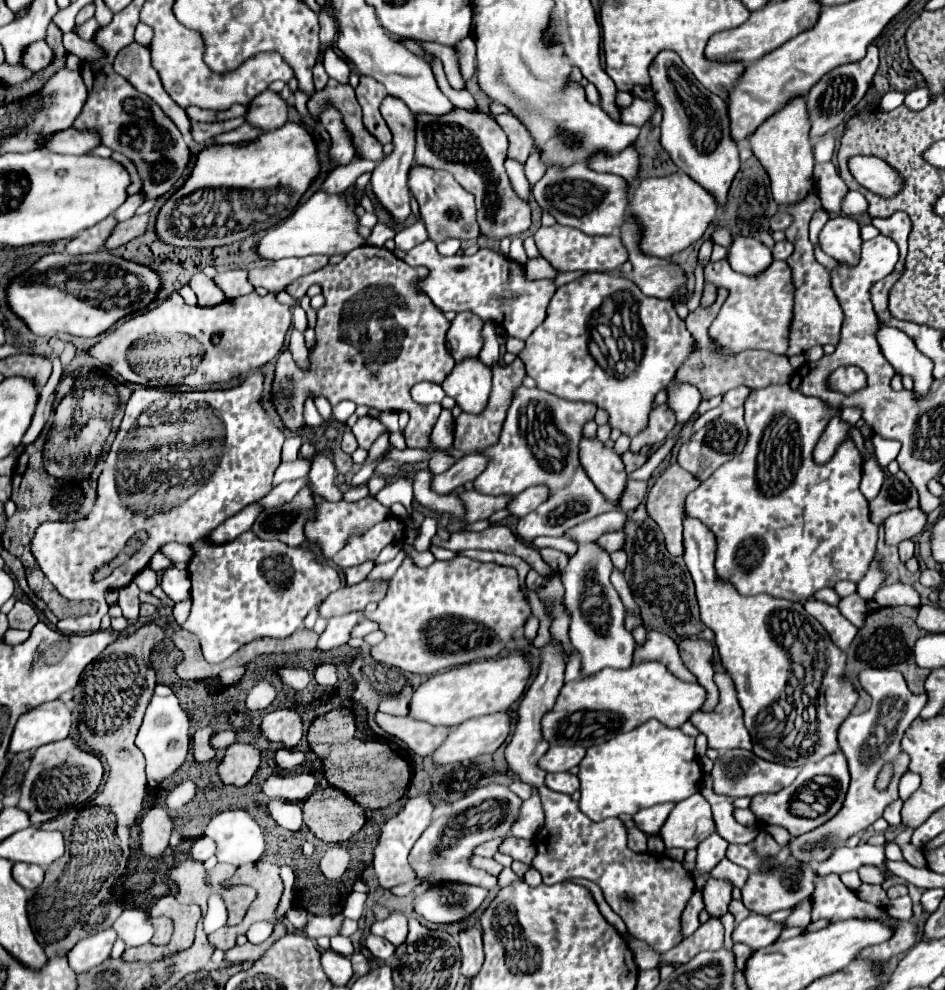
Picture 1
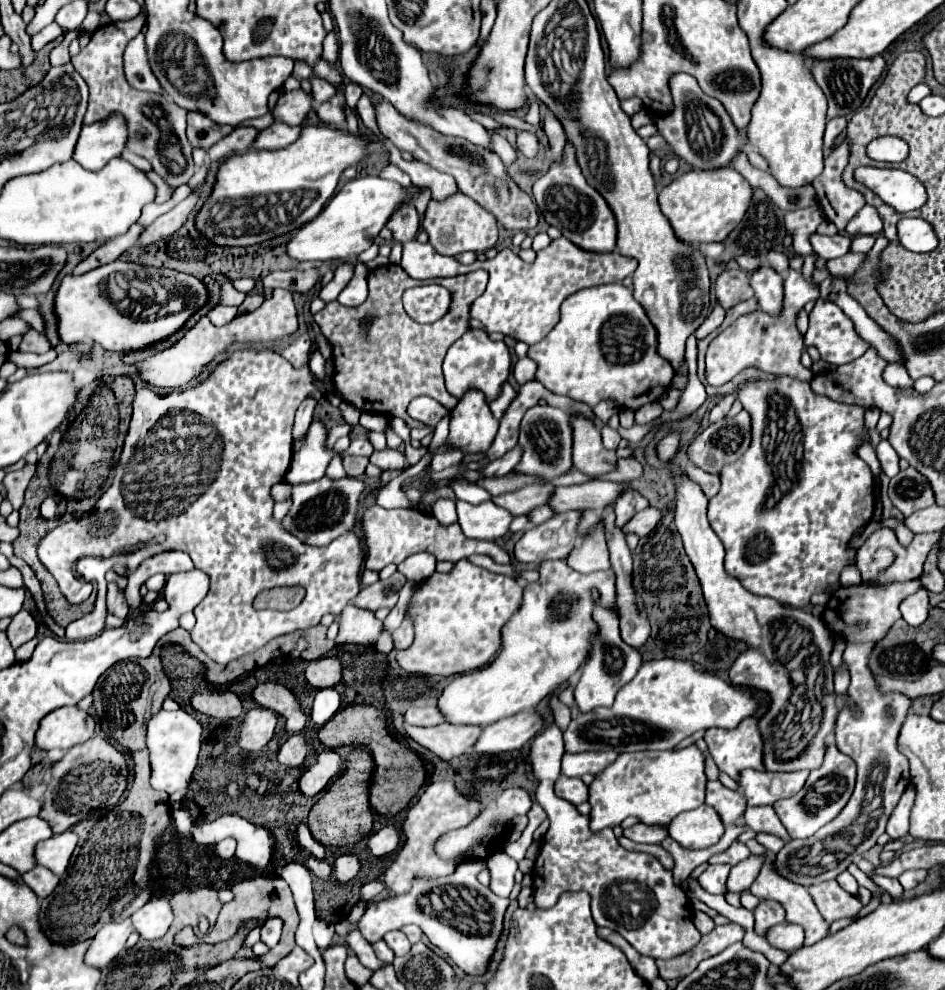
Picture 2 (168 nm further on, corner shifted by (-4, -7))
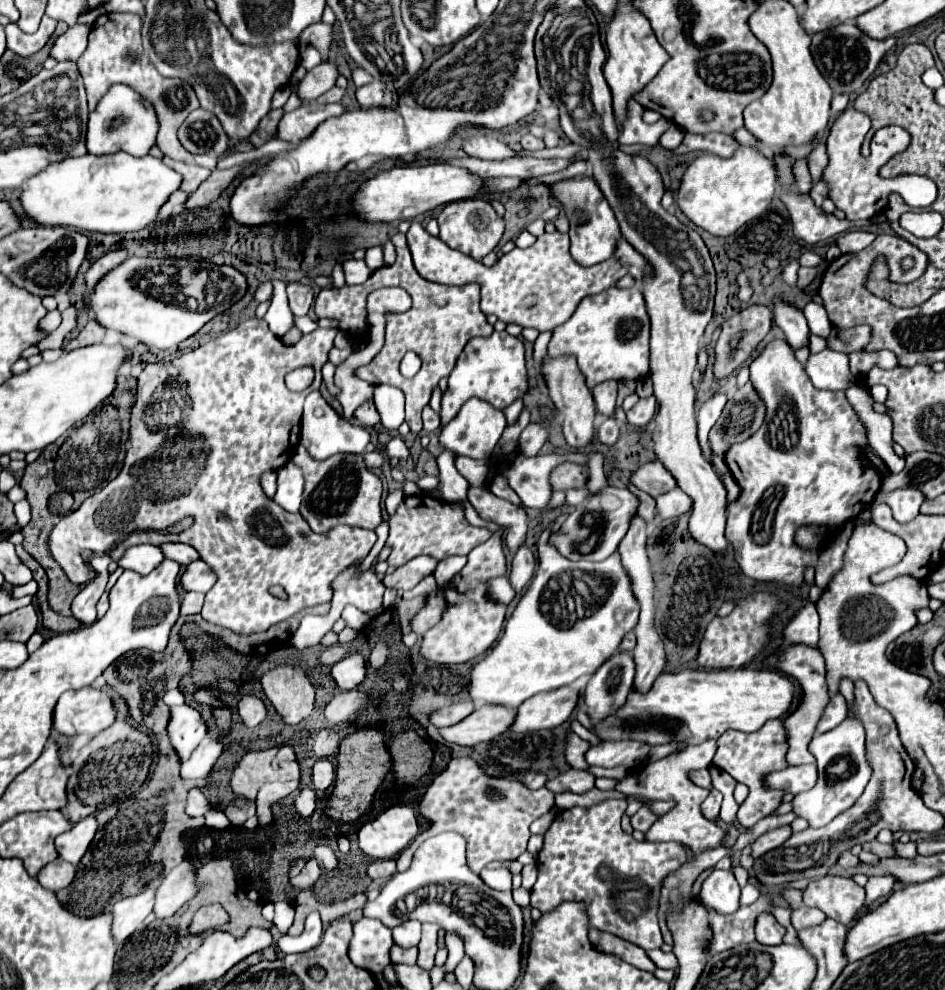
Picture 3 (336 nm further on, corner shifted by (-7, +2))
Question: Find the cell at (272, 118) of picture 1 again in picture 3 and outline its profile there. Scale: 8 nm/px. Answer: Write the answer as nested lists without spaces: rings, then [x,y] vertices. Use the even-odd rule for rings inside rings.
[[[327,60],[307,72],[307,76],[299,84],[299,96],[305,102],[315,102],[323,92],[335,86],[339,78],[339,68],[335,62]]]

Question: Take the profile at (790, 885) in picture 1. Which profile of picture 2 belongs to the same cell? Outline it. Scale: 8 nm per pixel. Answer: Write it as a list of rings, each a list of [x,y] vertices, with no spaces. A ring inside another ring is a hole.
[[[762,899],[754,909],[754,917],[756,917],[756,933],[764,935],[766,929],[784,921],[784,907],[780,907],[780,903],[772,899]]]

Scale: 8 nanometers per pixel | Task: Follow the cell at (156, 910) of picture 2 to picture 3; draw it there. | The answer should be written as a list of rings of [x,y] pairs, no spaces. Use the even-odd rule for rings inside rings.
[[[189,860],[177,864],[157,890],[155,914],[157,918],[173,916],[185,902],[195,898],[201,890],[201,884],[195,880],[195,868]]]

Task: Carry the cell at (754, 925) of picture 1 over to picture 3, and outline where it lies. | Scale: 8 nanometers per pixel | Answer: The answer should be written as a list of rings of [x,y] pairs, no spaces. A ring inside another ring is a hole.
[[[799,906],[799,910],[793,910],[793,912],[791,912],[791,924],[793,924],[795,930],[819,926],[819,924],[825,922],[825,920],[827,920],[827,916],[825,916],[825,912],[821,912],[819,908]]]

